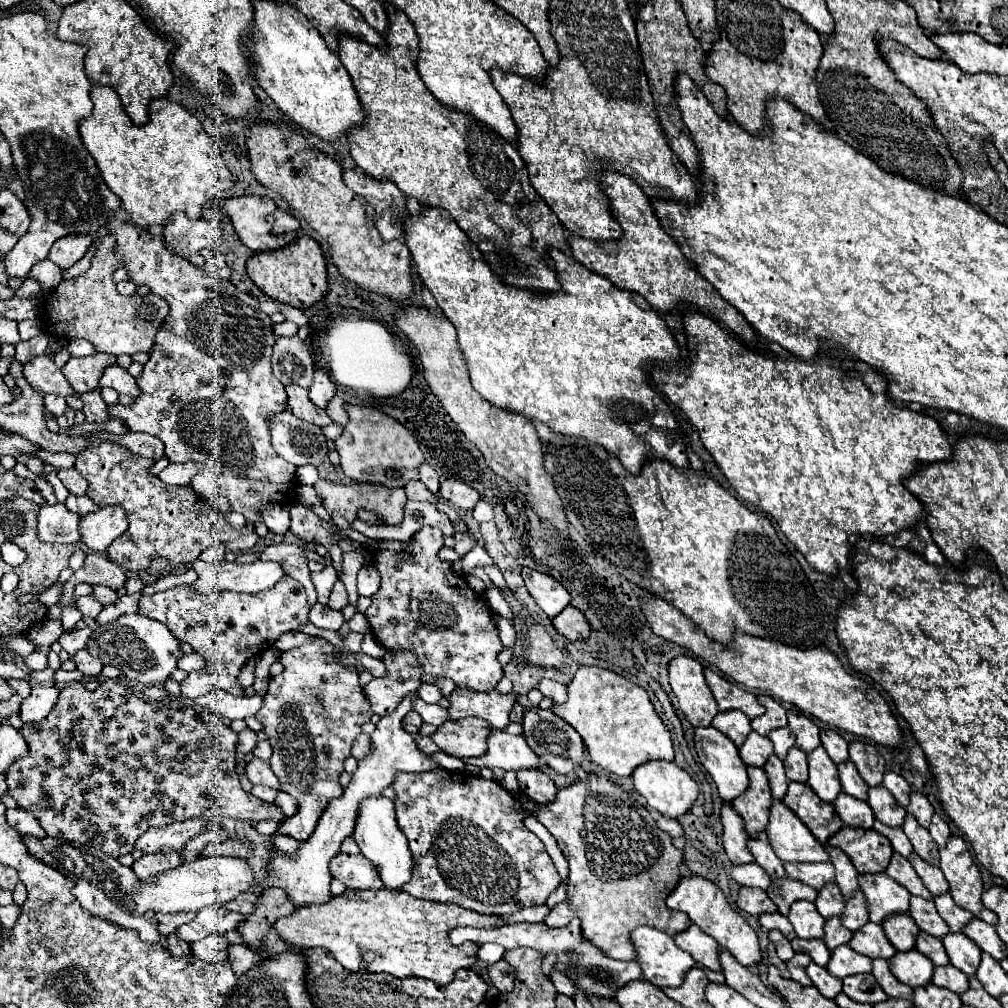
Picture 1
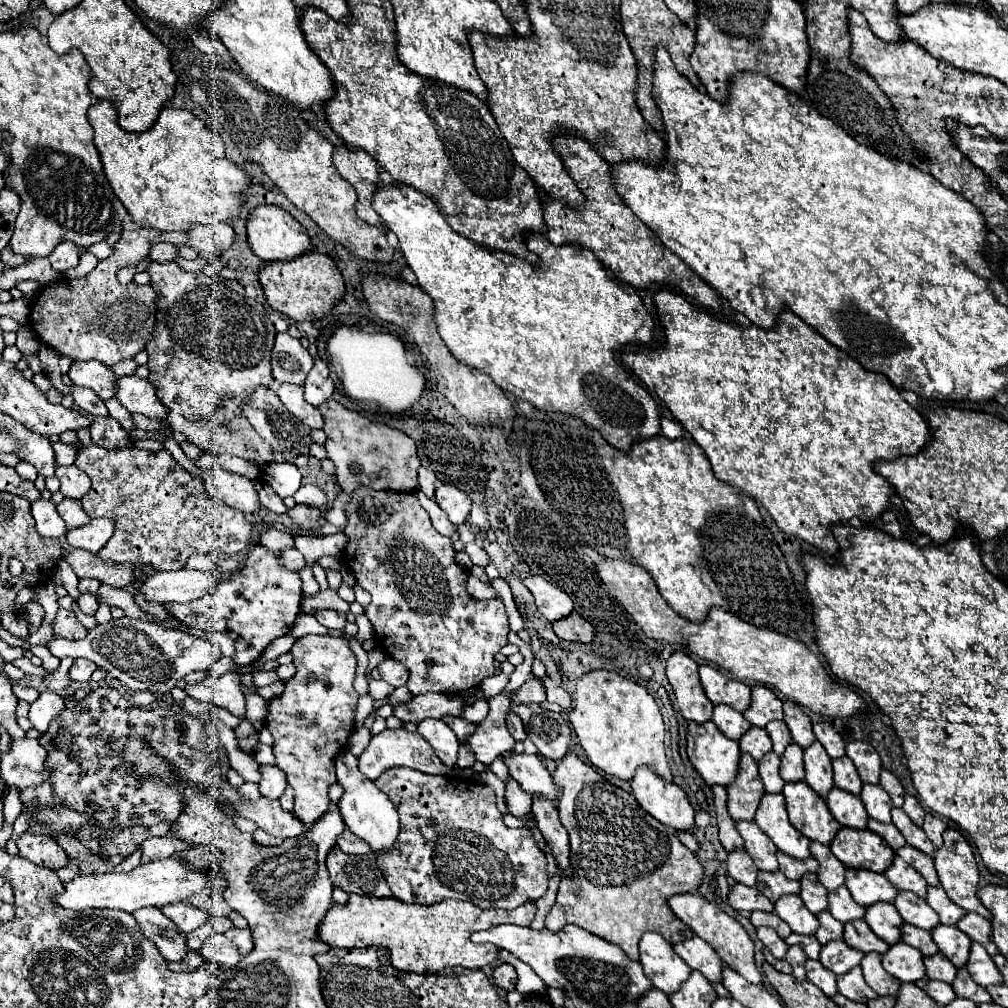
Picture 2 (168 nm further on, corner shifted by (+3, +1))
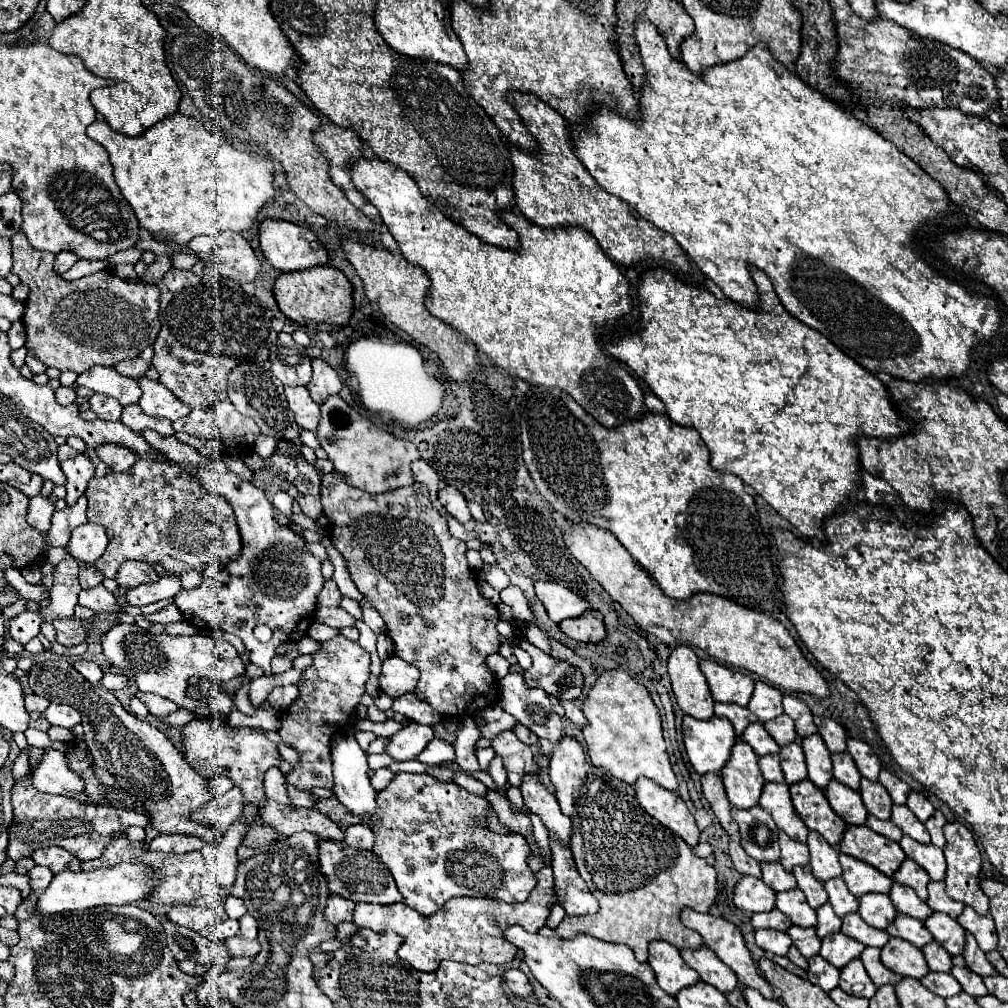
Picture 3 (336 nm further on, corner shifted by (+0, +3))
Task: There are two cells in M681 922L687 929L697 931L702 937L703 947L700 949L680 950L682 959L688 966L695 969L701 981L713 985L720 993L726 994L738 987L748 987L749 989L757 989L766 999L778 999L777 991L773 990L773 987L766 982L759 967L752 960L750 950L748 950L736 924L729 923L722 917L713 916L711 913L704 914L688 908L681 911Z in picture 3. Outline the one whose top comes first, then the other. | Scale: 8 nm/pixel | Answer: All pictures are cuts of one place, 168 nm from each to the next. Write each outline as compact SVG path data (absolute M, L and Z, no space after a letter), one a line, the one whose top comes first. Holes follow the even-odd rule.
M688 908L681 911L681 922L687 929L697 931L702 937L703 946L712 949L712 952L716 953L720 961L736 973L740 987L757 989L766 999L778 999L777 991L773 990L773 987L766 982L764 976L761 975L761 971L759 971L759 967L757 967L757 964L752 960L750 950L748 950L746 942L742 938L741 931L739 931L736 924L729 923L722 917L713 916L711 913L704 914Z
M703 946L697 950L686 948L680 953L685 963L699 974L700 980L713 985L720 993L730 993L740 987L736 973L722 963L709 947Z

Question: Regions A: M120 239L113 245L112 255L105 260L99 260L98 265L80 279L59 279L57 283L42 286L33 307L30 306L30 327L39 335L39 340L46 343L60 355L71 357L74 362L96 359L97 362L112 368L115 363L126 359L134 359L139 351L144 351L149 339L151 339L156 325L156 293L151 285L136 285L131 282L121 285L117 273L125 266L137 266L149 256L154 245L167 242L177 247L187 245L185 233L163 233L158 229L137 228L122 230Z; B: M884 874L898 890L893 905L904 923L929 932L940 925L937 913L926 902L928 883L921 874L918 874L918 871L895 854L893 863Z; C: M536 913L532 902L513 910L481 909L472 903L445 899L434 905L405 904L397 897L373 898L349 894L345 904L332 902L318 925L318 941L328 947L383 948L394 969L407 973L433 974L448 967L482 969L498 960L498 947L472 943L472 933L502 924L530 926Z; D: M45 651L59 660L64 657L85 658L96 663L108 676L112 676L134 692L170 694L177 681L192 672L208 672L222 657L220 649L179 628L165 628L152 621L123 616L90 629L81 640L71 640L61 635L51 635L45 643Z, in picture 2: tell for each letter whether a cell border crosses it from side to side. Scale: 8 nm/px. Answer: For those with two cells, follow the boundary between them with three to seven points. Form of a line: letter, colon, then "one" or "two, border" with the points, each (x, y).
A: one
B: two, border (898, 892), (911, 891), (925, 898)
C: one
D: one

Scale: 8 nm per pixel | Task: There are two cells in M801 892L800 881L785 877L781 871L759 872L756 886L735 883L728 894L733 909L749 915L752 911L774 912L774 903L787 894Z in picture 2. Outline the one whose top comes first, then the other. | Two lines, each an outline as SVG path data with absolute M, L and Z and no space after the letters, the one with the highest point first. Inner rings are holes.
M778 870L774 873L759 872L756 887L773 904L787 894L801 892L800 881L791 880Z
M735 883L728 894L728 902L733 909L749 915L752 911L774 912L774 904L756 886L748 887Z

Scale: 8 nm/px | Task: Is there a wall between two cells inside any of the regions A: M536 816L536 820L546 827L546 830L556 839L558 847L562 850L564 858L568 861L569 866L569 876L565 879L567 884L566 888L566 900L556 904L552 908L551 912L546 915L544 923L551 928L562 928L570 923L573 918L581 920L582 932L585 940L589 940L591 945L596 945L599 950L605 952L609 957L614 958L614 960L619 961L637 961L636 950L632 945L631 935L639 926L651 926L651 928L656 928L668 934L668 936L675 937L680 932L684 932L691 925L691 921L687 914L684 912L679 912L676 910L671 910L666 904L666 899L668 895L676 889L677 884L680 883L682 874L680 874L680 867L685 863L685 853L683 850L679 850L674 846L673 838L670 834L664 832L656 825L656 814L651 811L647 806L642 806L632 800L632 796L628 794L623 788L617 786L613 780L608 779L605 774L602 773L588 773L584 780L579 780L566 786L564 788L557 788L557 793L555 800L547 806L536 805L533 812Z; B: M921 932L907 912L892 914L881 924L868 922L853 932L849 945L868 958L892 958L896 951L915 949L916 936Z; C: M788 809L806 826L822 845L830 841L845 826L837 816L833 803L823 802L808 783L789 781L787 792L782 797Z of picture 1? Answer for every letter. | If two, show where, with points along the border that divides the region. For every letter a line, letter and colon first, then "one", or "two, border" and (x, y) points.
A: one
B: two, border (881, 924), (885, 937), (897, 950)
C: one

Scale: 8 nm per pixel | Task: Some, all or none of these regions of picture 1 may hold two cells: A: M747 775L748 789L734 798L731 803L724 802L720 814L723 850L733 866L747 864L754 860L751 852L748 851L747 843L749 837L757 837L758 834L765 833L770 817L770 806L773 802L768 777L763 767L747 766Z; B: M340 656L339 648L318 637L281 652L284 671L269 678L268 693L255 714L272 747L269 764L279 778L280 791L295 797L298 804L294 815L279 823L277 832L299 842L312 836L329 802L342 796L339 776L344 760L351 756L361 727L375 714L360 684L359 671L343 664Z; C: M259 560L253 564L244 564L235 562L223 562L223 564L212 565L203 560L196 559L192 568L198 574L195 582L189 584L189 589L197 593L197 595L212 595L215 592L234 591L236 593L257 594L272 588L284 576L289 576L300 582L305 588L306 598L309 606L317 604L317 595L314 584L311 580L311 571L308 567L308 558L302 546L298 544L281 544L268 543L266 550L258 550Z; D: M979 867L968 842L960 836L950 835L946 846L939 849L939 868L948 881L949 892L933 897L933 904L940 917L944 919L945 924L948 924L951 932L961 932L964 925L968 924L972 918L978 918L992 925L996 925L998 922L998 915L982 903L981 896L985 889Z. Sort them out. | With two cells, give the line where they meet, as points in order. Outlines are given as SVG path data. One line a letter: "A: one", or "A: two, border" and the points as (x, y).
A: two, border (731, 802), (731, 806), (741, 817), (743, 829), (749, 836)
B: one
C: two, border (259, 560), (275, 561), (287, 574)
D: two, border (949, 892), (949, 895), (957, 905), (964, 907), (975, 917)

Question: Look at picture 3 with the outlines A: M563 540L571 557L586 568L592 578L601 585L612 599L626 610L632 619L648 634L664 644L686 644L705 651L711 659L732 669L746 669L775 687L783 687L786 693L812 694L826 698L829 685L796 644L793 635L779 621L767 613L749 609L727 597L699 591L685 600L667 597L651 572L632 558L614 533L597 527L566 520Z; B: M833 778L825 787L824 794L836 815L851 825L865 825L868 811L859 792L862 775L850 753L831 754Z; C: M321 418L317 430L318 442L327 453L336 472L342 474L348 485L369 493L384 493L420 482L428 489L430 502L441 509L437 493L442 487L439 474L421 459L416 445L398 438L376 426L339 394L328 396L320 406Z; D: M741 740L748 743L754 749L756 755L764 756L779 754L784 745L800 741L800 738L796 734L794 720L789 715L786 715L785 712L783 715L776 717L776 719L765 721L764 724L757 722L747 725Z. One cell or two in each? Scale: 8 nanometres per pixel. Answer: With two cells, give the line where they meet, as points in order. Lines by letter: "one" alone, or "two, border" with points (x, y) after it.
A: one
B: two, border (833, 778), (846, 785), (858, 791)
C: two, border (420, 459), (418, 458), (410, 464), (415, 481)
D: two, border (763, 724), (765, 731), (780, 748)

